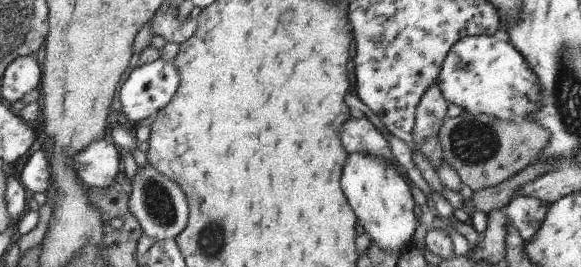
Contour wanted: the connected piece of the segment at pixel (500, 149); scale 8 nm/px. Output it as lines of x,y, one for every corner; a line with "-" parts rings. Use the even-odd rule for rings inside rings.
462,112
458,117
447,117
438,133
443,158
459,174
461,183
474,192
499,185
518,174
529,164
537,162
548,145
550,131
534,119
521,123
506,122
485,114

